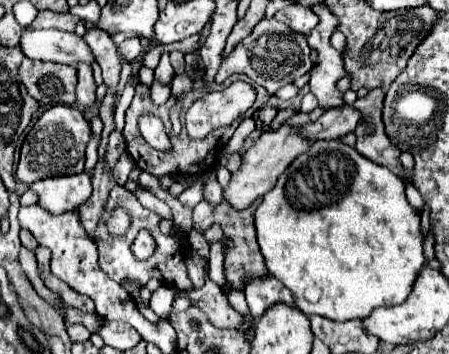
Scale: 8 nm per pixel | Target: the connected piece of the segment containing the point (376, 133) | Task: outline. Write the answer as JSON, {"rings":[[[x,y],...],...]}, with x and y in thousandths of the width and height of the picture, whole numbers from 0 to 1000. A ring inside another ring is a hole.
{"rings":[[[831,249],[813,277],[795,277],[786,288],[786,305],[804,322],[804,339],[786,367],[795,384],[791,424],[813,446],[831,452],[835,463],[866,475],[898,514],[915,514],[915,480],[902,480],[889,458],[893,424],[875,412],[857,379],[853,328],[849,328],[853,282],[857,282],[857,249]]]}

